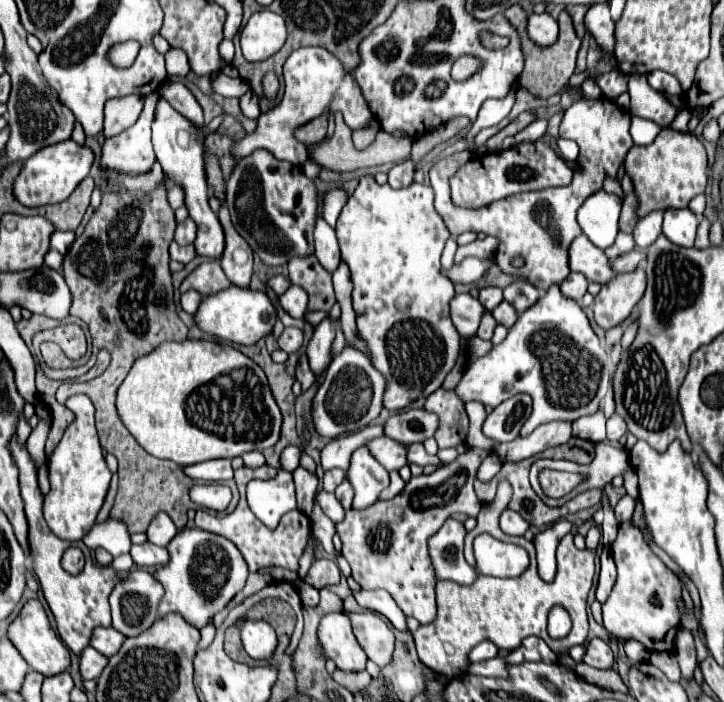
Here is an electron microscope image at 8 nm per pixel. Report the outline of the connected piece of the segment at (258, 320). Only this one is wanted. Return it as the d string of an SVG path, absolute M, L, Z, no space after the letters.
M228 287L228 291L220 291L218 295L210 295L210 299L202 299L196 317L196 325L220 339L228 339L238 345L254 345L262 337L268 337L276 325L276 309L272 299L264 291L254 291L248 287Z

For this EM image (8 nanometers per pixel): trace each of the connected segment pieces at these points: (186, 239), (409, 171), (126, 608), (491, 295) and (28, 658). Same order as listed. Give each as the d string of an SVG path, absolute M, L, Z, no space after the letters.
M186 219L182 223L176 225L176 233L174 233L174 241L180 245L190 245L196 239L196 223L192 219Z
M410 159L394 165L388 171L388 183L392 189L408 187L412 181L414 181L414 161L410 161Z
M136 569L132 571L126 579L122 579L112 595L110 595L110 607L112 607L112 627L120 633L124 633L126 637L136 637L142 631L146 631L158 617L158 603L164 595L164 587L162 583L156 581L154 575L150 575L148 571Z
M488 285L488 287L482 287L480 289L480 303L488 309L488 311L492 311L494 307L498 307L498 303L502 303L502 289L500 287L492 287L492 285Z
M30 599L24 603L20 615L8 627L8 639L18 649L18 653L24 657L24 661L34 671L42 673L44 677L54 677L54 675L60 675L60 673L70 669L70 651L58 639L56 631L52 629L52 625L48 621L48 615L46 615L46 611L38 599Z

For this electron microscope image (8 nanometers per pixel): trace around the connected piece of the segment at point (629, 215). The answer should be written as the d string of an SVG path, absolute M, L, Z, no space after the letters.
M628 193L624 197L624 205L622 205L622 215L620 215L620 229L624 233L632 233L634 225L638 219L634 219L634 193Z

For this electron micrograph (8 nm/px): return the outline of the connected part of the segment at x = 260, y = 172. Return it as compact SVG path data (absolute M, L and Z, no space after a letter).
M264 149L254 151L232 167L226 185L226 205L232 225L266 265L282 265L294 255L314 253L312 229L318 211L318 193L312 179L300 167L278 161Z

